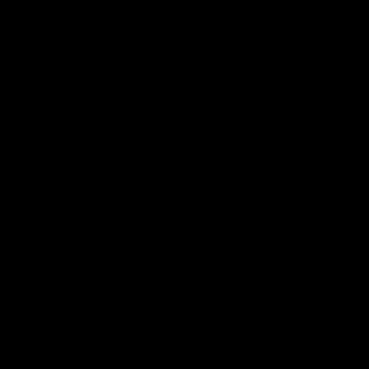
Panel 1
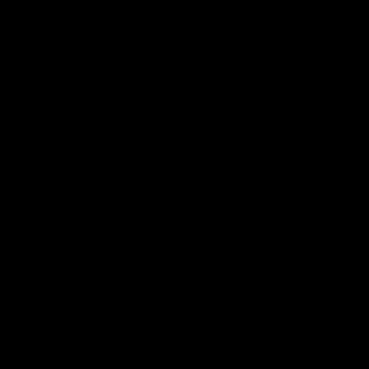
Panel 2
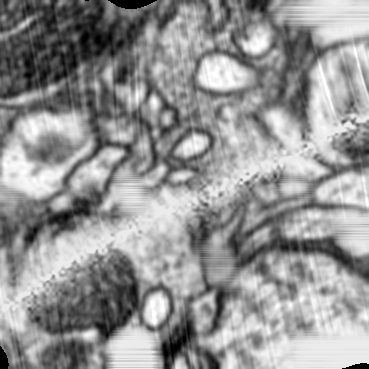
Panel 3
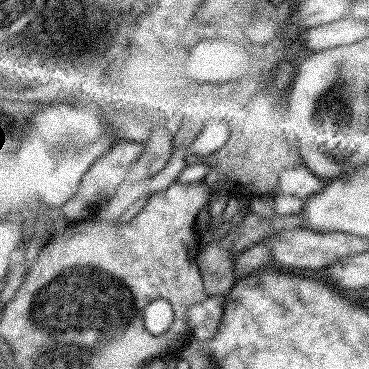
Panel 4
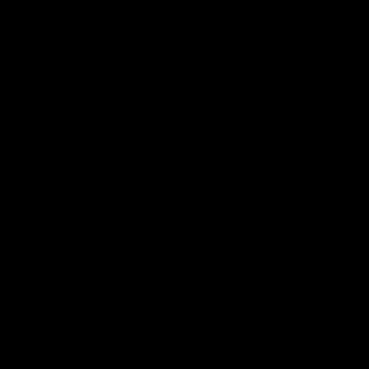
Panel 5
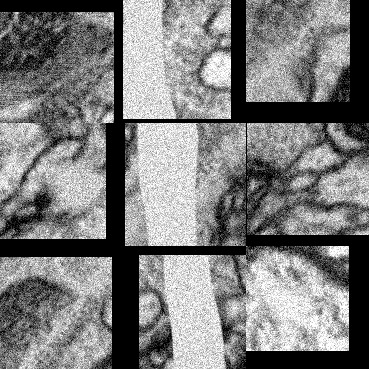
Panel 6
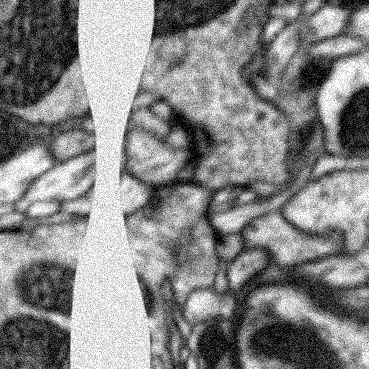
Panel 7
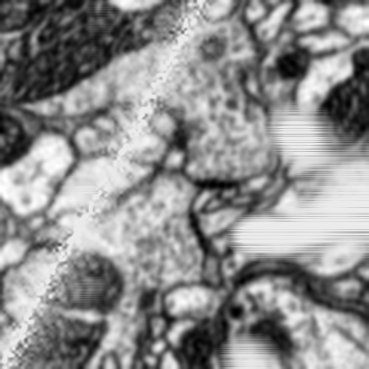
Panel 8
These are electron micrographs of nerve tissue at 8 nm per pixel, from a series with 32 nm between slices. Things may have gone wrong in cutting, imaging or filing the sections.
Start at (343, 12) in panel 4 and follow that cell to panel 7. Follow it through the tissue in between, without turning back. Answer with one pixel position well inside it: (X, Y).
(328, 22)

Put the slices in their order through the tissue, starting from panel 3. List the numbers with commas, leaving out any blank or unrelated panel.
3, 4, 6, 8, 7

